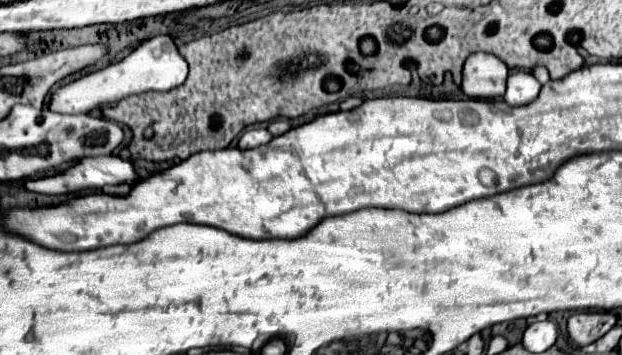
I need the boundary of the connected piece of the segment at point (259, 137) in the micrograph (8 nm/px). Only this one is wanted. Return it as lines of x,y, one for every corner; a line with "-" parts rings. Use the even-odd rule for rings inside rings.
250,127
246,129
240,139
238,139
238,147
240,149
252,149
252,147
260,147
272,141
272,133
266,127

